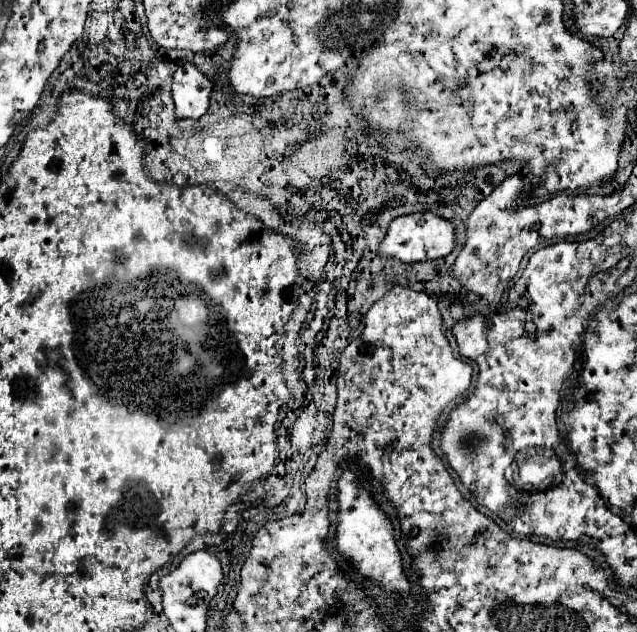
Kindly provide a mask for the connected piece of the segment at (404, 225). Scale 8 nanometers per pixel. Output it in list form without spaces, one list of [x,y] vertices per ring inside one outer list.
[[[416,212],[416,214],[398,216],[396,220],[390,222],[388,234],[380,244],[380,254],[412,264],[412,262],[426,262],[426,260],[448,256],[454,250],[454,246],[456,246],[456,234],[452,222],[432,212]]]

